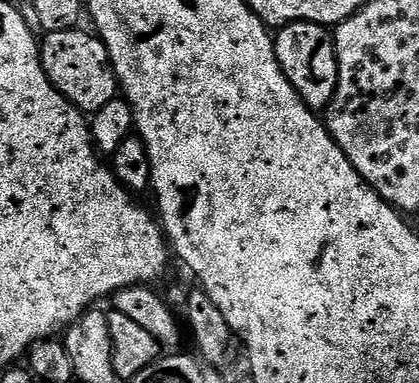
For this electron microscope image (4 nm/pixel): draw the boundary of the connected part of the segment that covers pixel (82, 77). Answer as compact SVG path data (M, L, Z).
M74 29L67 32L51 32L40 40L41 64L51 85L72 107L82 113L103 109L112 99L118 98L117 74L111 65L105 43L96 34Z

